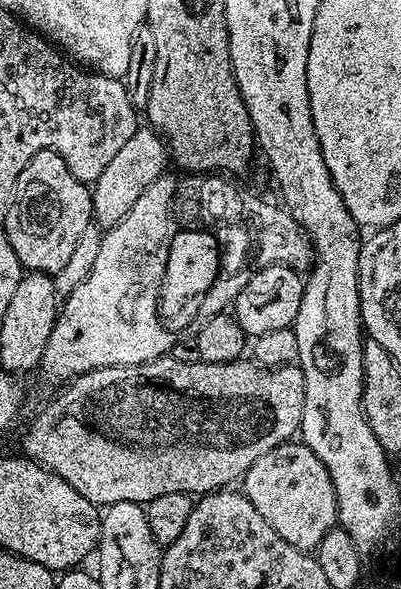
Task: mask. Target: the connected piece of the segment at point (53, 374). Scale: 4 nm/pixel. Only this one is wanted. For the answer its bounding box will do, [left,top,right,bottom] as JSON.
[42,175,177,383]

